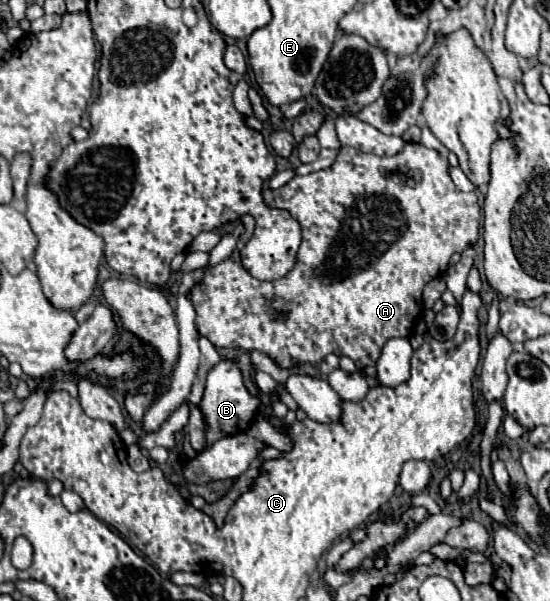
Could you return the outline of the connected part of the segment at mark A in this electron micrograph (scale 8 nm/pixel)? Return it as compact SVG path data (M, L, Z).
M407 143L405 149L393 157L377 157L371 153L363 153L355 147L341 147L335 163L323 171L317 173L309 173L305 177L293 177L287 185L283 185L277 191L265 189L263 191L263 201L269 207L275 209L285 209L291 213L291 217L295 221L299 221L301 225L301 233L303 233L303 241L299 245L297 251L297 263L295 267L281 279L277 281L259 281L255 277L251 277L239 259L239 247L233 251L233 255L217 265L207 265L205 267L205 275L201 281L197 281L191 289L191 303L197 311L195 317L195 327L199 331L199 335L207 337L215 347L231 347L231 349L243 349L243 351L261 351L265 355L269 355L277 367L281 369L291 369L295 365L303 365L303 363L311 363L317 365L321 363L327 355L345 355L349 359L353 359L353 363L357 365L357 369L363 369L367 365L375 365L383 345L393 339L393 337L409 337L423 313L423 305L421 305L421 291L423 287L445 273L449 259L455 251L465 251L469 247L473 247L477 243L479 237L479 219L481 219L481 207L477 203L477 195L475 193L463 193L459 191L451 177L449 177L449 161L435 149L427 149L425 145L419 143Z

